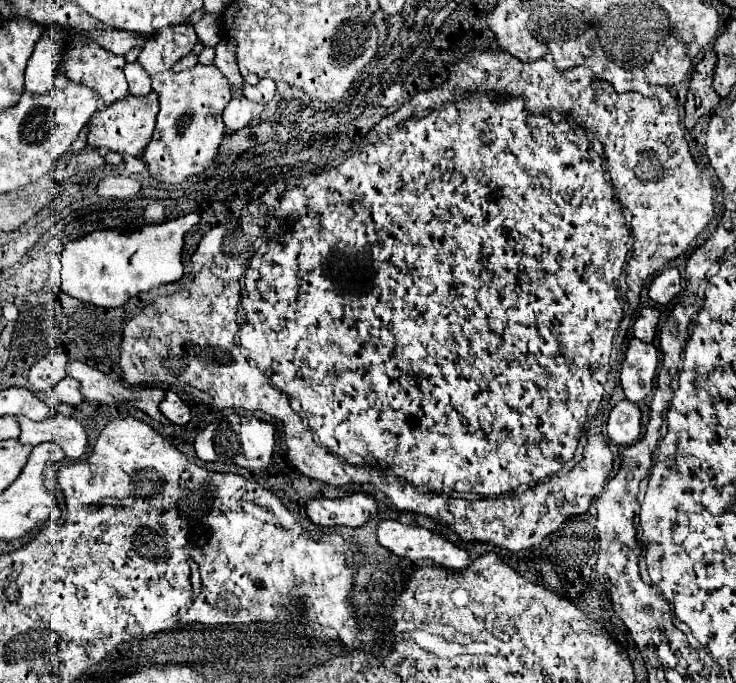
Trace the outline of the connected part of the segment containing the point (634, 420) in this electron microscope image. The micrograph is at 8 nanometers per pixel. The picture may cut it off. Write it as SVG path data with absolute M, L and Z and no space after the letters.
M622 400L610 412L606 426L608 438L620 446L634 444L640 438L640 424L642 424L640 408L630 400Z

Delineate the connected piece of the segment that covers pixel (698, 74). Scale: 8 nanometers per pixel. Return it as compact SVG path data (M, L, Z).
M708 50L704 54L702 62L692 72L692 80L688 84L688 96L686 96L686 104L684 104L684 108L686 108L684 124L688 130L698 122L700 116L710 114L720 102L720 96L712 88L714 66L716 66L716 52Z

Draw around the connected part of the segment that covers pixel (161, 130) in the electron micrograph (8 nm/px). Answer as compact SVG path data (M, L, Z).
M196 64L184 72L168 70L156 74L152 78L152 90L160 96L160 112L142 160L154 180L164 184L180 184L186 178L204 172L214 160L226 132L226 126L222 124L222 110L230 102L230 84L214 64Z

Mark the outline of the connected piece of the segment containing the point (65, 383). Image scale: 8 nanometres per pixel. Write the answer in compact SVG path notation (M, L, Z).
M64 378L64 380L60 380L56 386L54 386L54 390L52 390L52 394L54 394L54 398L58 400L58 402L64 402L64 404L70 404L70 406L76 406L76 404L80 404L82 402L82 392L80 392L80 384L78 384L78 380L74 380L74 378Z

